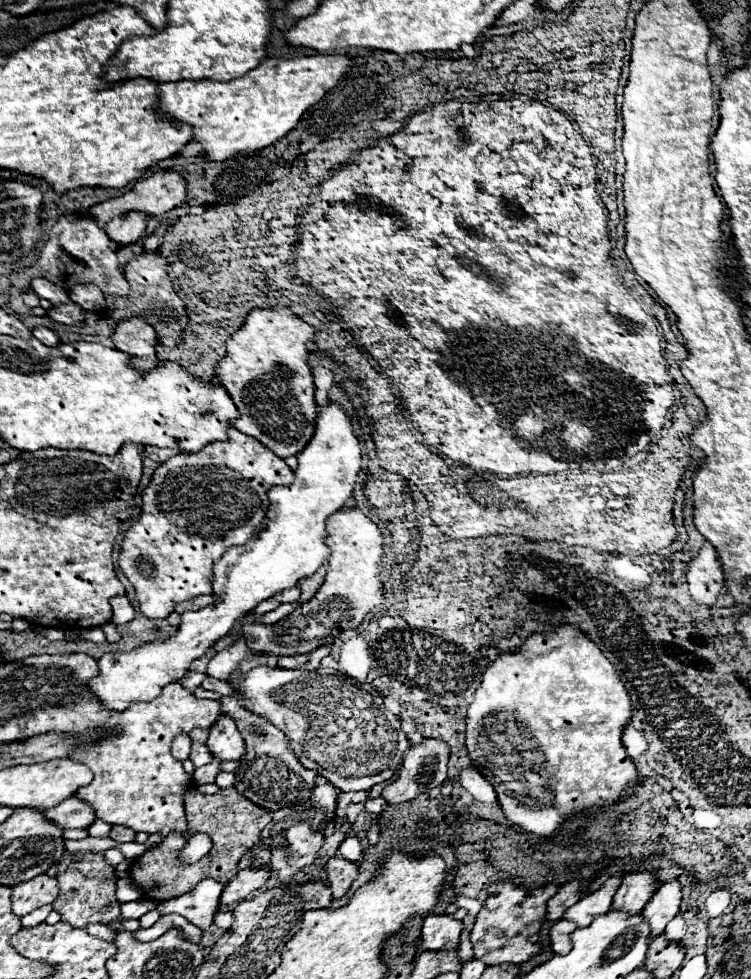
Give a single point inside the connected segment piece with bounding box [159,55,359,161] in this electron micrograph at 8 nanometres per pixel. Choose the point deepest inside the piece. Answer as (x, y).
(248, 113)

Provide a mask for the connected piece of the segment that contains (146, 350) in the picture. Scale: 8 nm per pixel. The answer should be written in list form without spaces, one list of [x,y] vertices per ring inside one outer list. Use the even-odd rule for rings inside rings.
[[[129,317],[121,323],[117,323],[115,333],[113,333],[113,343],[119,351],[125,351],[133,357],[133,367],[141,373],[147,373],[151,367],[155,367],[157,353],[155,353],[155,343],[157,335],[149,323],[141,317]]]

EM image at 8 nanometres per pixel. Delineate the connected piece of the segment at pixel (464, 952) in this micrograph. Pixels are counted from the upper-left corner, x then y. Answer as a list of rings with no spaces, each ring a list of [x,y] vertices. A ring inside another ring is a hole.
[[[465,929],[465,931],[463,931],[463,935],[461,935],[459,955],[461,955],[461,963],[465,963],[467,959],[471,959],[471,957],[473,957],[473,953],[471,953],[471,943],[469,943],[469,929]]]

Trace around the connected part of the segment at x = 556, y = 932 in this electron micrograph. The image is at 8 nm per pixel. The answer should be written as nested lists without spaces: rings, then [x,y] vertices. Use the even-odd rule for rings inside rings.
[[[557,921],[551,929],[549,929],[549,945],[555,953],[567,953],[571,947],[569,943],[569,933],[573,933],[573,929],[577,929],[575,923],[569,921]]]

